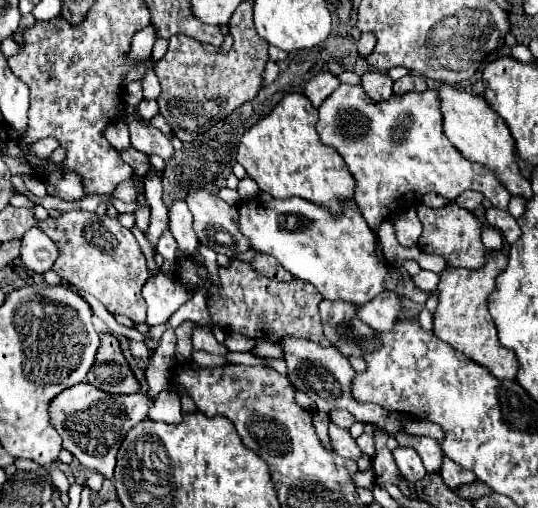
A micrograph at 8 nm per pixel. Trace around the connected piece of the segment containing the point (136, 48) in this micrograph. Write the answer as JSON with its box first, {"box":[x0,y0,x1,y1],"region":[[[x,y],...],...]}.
{"box":[132,26,156,60],"region":[[[148,26],[146,30],[140,30],[140,32],[134,36],[134,44],[132,44],[132,60],[150,56],[154,42],[156,42],[156,28],[154,28],[154,26]]]}

